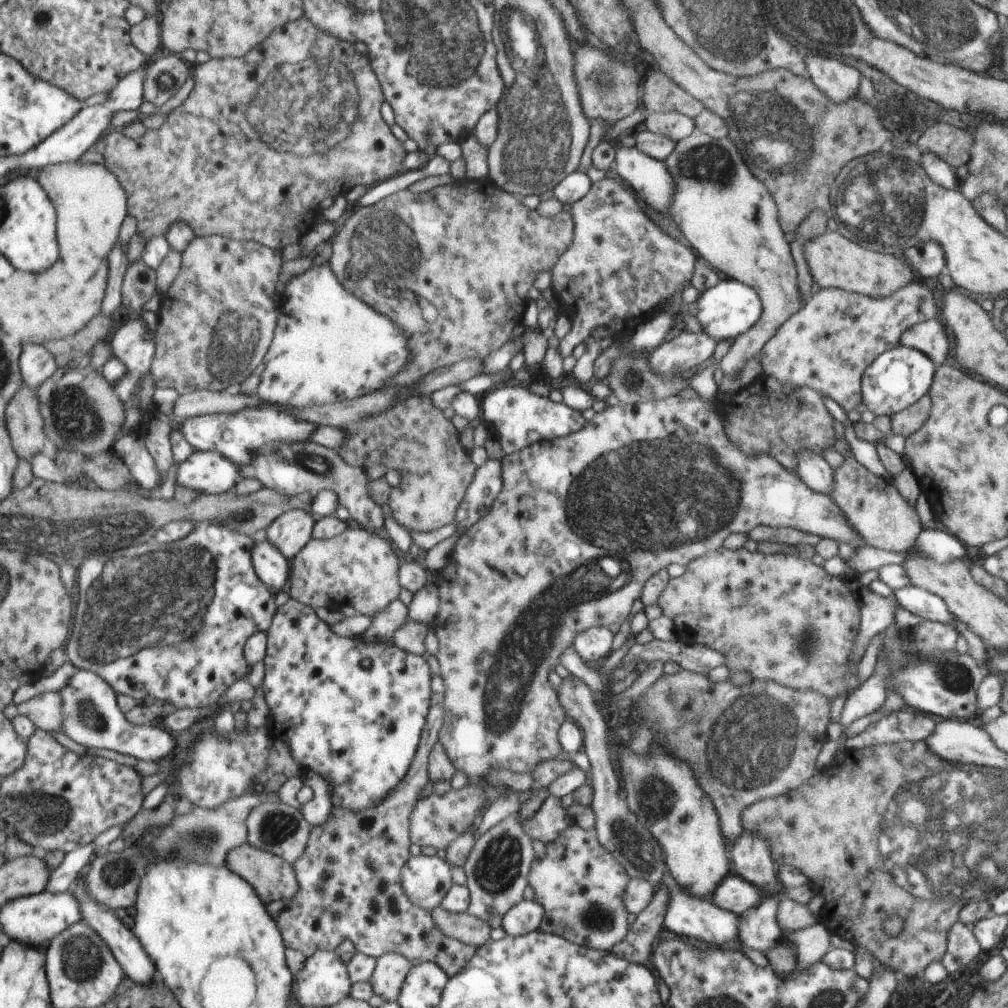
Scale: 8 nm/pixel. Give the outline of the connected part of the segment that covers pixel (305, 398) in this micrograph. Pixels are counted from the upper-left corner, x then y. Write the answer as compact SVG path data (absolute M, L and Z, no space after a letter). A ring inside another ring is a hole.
M328 263L311 266L292 278L285 288L280 309L283 316L279 316L274 343L263 362L265 368L258 390L258 396L263 402L269 402L269 405L279 404L284 408L307 408L316 404L323 406L358 399L381 389L383 384L408 366L410 343L405 329L363 298L345 290Z

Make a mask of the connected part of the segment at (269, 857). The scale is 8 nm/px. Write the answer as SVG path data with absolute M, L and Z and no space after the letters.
M249 842L234 848L227 857L226 865L233 872L239 873L239 876L245 878L255 888L255 892L258 892L262 897L263 904L293 900L299 894L298 875L294 865L287 862L282 856L255 848L255 845Z

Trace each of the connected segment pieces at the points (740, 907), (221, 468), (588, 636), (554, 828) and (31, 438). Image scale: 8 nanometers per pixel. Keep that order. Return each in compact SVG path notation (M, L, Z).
M732 874L722 880L710 900L721 909L741 914L747 908L755 908L761 900L765 900L765 892Z
M196 450L189 460L180 463L176 472L176 486L191 488L201 494L225 494L233 491L241 479L241 468L227 456L223 456L217 451L199 451Z
M591 627L579 632L571 647L583 662L597 662L611 653L611 631L607 627Z
M554 795L546 797L531 818L523 820L524 830L531 836L531 840L539 840L544 844L557 839L569 824L560 797Z
M23 384L7 406L7 426L19 458L31 461L33 456L45 449L48 442L45 425L38 390Z

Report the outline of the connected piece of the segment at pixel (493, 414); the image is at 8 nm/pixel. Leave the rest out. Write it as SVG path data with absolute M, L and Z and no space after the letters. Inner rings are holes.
M512 382L484 396L481 402L481 416L484 424L493 424L496 428L503 457L522 448L533 447L535 443L563 438L572 432L581 431L583 426L583 418L579 416L579 411L563 402L551 402L548 397L531 394L527 388Z

